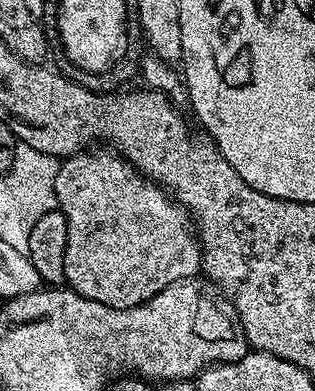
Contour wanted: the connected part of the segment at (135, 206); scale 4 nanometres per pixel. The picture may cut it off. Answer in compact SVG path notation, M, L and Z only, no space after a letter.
M103 150L107 152L91 151L77 152L74 156L70 157L69 164L71 164L71 168L75 172L60 170L57 174L57 182L55 183L56 197L60 201L67 200L65 211L67 213L67 221L69 222L69 246L65 246L66 287L70 288L72 292L81 294L87 300L101 302L110 308L136 308L138 304L143 304L149 298L161 294L161 290L165 290L165 286L169 286L178 280L190 280L198 277L203 263L203 250L199 247L199 237L193 227L191 217L187 215L186 208L174 196L170 195L166 188L161 188L154 180L142 176L132 164L123 159L120 153L114 150Z

